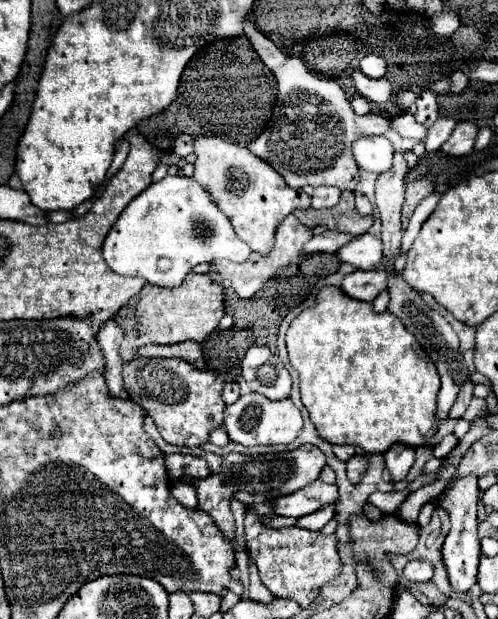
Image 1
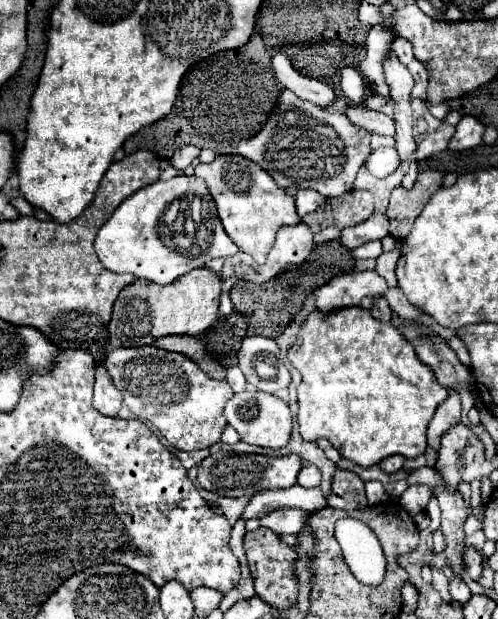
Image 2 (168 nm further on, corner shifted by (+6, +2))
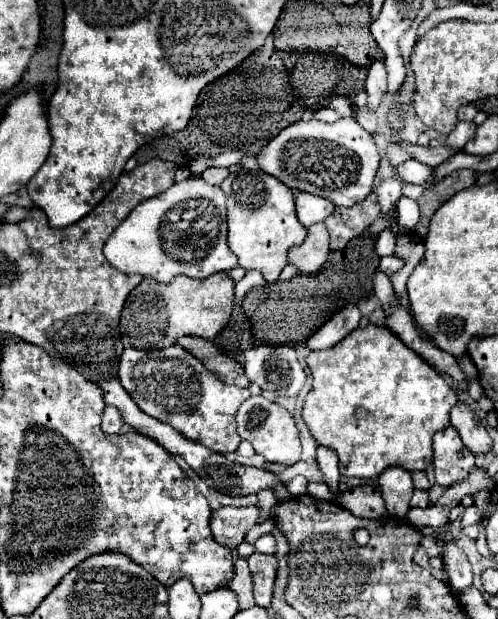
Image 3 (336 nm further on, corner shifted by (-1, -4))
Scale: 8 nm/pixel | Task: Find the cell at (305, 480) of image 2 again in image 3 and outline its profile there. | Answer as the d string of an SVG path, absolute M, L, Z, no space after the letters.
M296 476L292 480L286 482L286 490L292 494L292 496L302 496L306 494L306 486L308 486L308 480L302 478L302 476Z

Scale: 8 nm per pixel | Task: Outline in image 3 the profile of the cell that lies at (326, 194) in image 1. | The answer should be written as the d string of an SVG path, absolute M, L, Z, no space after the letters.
M308 192L296 194L296 216L298 216L300 224L306 228L310 228L316 222L324 222L334 212L334 208L336 206L326 198L312 196Z

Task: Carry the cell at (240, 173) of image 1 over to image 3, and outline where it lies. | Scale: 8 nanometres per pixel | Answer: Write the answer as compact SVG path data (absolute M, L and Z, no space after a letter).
M262 170L232 172L220 186L228 196L228 248L238 256L238 266L258 270L266 282L276 282L288 264L288 250L300 246L308 230L298 222L294 194Z

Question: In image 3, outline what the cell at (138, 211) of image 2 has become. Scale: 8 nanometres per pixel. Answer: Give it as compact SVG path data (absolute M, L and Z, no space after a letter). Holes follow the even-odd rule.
M188 178L184 182L170 186L160 196L144 200L110 234L110 238L104 246L104 256L120 272L140 274L146 278L154 278L158 282L170 282L178 274L184 274L190 278L208 278L216 272L236 268L236 256L232 256L232 252L228 250L228 244L226 244L226 196L224 196L222 188L210 186L202 178ZM186 216L202 216L202 224L186 222L186 220L194 220L194 218L186 218Z

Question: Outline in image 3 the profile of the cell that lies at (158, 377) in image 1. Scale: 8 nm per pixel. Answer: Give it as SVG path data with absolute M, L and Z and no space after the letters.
M172 344L160 350L126 348L120 360L120 382L148 416L172 424L172 428L214 452L228 454L238 450L242 438L236 432L234 416L240 404L250 398L250 390L224 384L182 346Z

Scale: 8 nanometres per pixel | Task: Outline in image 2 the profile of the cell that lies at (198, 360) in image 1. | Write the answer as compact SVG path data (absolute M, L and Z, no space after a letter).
M165 336L165 338L157 338L153 340L153 346L157 348L163 348L163 350L169 350L169 352L179 352L179 354L185 354L187 358L191 358L209 378L215 378L215 380L223 380L225 378L225 368L219 366L217 362L213 362L203 344L193 338L193 336Z

